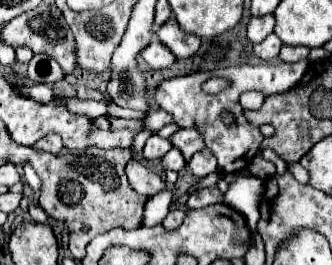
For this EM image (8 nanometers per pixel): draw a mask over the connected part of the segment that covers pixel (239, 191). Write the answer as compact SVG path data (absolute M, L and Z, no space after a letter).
M240 173L224 175L230 181L230 189L224 193L224 203L242 213L248 221L248 227L256 231L256 221L260 217L258 207L264 195L264 179L260 177L244 177Z

